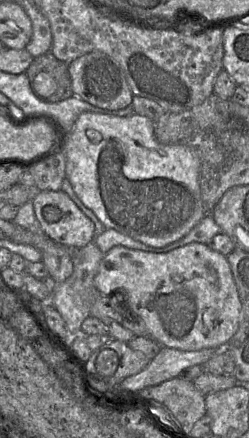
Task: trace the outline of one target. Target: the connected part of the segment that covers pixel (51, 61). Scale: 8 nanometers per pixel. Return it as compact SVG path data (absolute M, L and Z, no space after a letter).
M51 51L34 57L25 72L32 90L41 100L45 102L60 102L74 95L68 64L69 63L57 59Z

